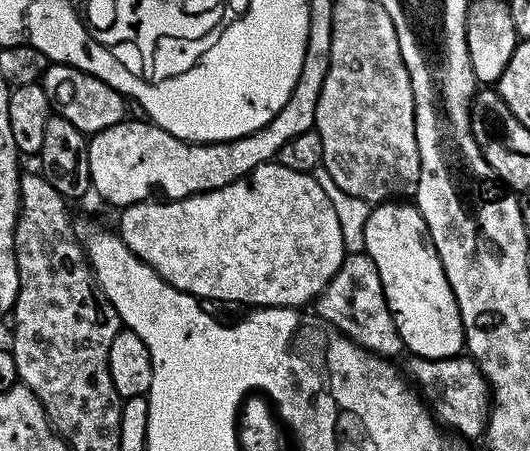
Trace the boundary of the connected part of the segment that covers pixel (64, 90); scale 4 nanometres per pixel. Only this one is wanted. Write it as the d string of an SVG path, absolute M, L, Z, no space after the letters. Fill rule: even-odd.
M50 64L45 69L45 74L39 84L47 92L47 100L52 113L56 117L68 120L70 124L75 124L75 128L79 128L81 134L92 136L126 121L125 95L79 68Z

